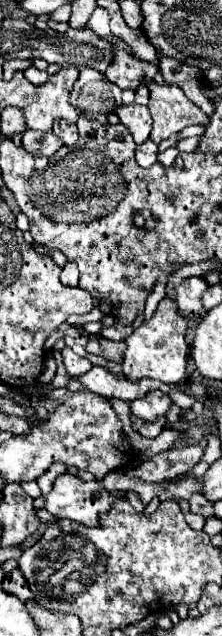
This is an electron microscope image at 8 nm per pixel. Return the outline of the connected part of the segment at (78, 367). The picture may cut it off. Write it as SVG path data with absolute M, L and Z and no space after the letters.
M70 347L62 349L62 357L64 357L64 365L72 377L80 377L92 369L92 363L86 357L76 355Z

